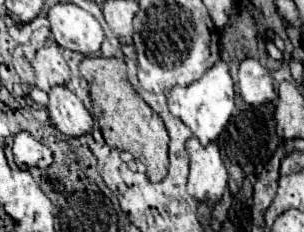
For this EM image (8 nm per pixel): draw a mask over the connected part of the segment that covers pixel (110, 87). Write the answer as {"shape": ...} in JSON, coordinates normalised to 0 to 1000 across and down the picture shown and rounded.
{"shape":[[[326,233],[280,241],[260,276],[260,310],[293,362],[306,491],[326,517],[326,552],[345,612],[391,647],[431,655],[444,690],[470,698],[484,724],[484,767],[497,784],[536,776],[549,759],[549,716],[556,716],[556,681],[549,681],[556,578],[523,491],[510,491],[424,362],[405,250],[345,250]]]}

